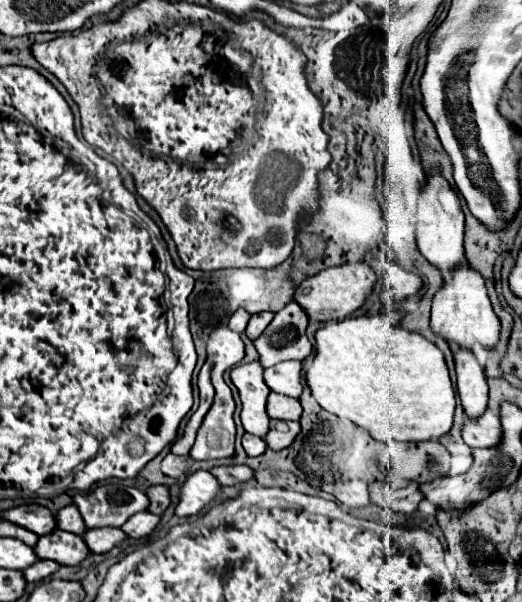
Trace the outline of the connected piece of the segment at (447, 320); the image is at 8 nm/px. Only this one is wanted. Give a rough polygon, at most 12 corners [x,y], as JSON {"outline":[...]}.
{"outline":[[467,262],[433,296],[431,328],[451,348],[499,340],[483,276]]}

